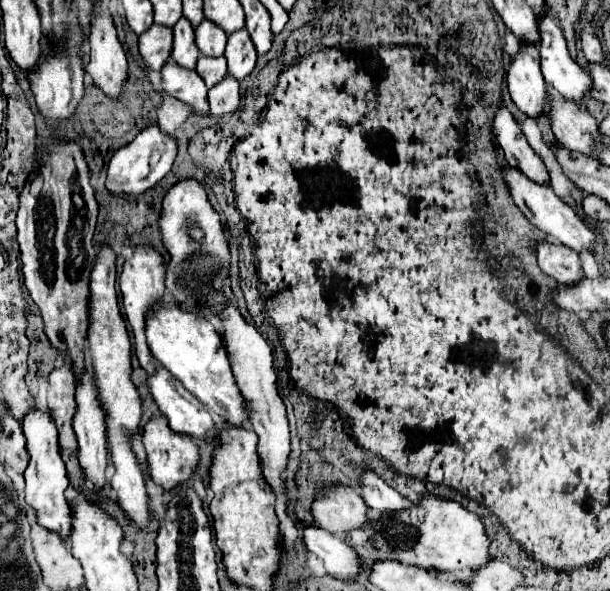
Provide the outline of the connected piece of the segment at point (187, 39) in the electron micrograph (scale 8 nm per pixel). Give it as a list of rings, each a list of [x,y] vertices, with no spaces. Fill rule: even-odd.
[[[181,17],[177,21],[177,25],[173,27],[173,35],[175,35],[175,41],[173,41],[173,53],[171,57],[185,69],[195,69],[195,63],[199,59],[199,47],[195,43],[195,33],[193,33],[193,27],[191,23]]]

